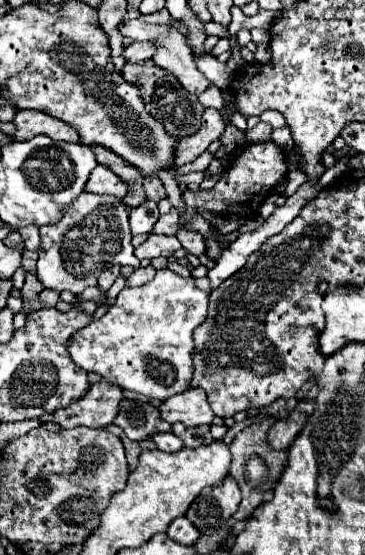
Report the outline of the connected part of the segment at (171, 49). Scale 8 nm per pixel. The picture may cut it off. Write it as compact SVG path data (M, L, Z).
M169 25L169 27L171 27L169 37L157 39L157 47L159 49L157 49L153 61L159 67L169 69L189 93L201 95L209 87L209 81L195 67L193 51L189 49L185 35L181 35L173 25Z

